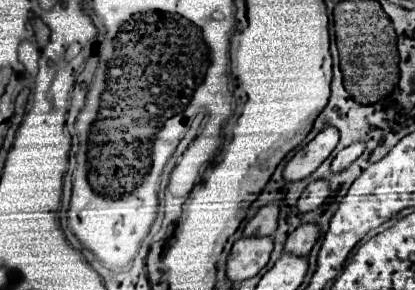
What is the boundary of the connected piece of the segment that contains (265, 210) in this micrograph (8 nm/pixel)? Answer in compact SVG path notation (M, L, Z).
M264 205L244 227L242 235L272 235L278 223L278 205Z

